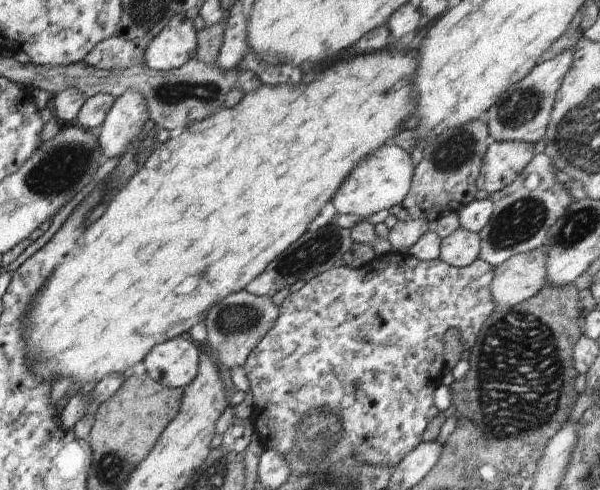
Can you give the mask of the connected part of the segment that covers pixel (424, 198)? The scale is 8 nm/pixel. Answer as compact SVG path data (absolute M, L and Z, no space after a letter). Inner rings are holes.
M483 118L466 122L460 127L446 130L436 144L425 144L422 159L416 165L411 191L399 205L389 209L398 221L425 219L430 224L445 215L458 214L475 200L476 184L482 159L493 139Z

